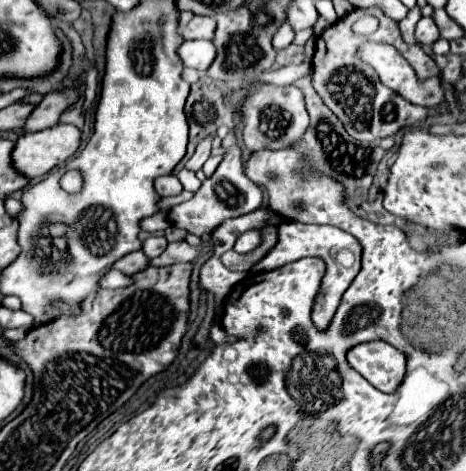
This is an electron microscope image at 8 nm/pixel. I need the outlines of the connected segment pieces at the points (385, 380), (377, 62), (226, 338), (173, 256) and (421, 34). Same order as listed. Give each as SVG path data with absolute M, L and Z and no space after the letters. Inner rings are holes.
M379 340L349 348L347 362L381 392L395 392L405 376L405 354Z
M363 42L361 46L359 46L359 50L357 50L357 58L361 58L363 62L367 62L369 66L373 66L375 68L375 72L377 72L377 76L379 76L379 80L387 86L387 88L391 88L391 90L395 90L399 96L403 96L405 100L409 100L409 102L421 105L421 106L437 106L443 102L443 98L445 98L445 94L443 94L443 88L441 88L441 80L439 78L429 78L429 80L419 80L417 78L417 74L415 74L415 70L411 68L411 64L397 52L397 48L395 46L391 46L391 44L385 44L385 42Z
M214 322L210 329L210 338L215 344L234 343L237 341L237 337L227 335L222 326L217 322Z
M185 240L181 242L169 242L167 250L151 260L151 266L171 266L177 262L193 262L201 254L201 244L199 246L189 246Z
M421 18L421 20L417 22L415 38L417 38L419 44L429 44L429 46L439 38L439 30L437 30L433 18Z

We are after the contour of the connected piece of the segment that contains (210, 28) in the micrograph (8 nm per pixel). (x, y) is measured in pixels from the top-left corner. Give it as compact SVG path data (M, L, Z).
M193 16L193 20L183 28L183 40L213 40L215 18L213 16Z

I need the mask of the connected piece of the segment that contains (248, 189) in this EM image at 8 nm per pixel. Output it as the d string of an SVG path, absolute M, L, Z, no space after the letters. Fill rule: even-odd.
M229 132L229 136L223 140L223 148L227 148L227 154L225 154L223 162L219 164L219 168L215 170L215 174L201 184L201 188L195 192L195 196L191 200L173 206L167 212L169 222L173 226L185 228L187 232L201 236L205 232L213 232L227 218L237 218L237 216L255 212L263 206L263 190L257 184L253 184L243 172L241 148L237 144L235 132Z

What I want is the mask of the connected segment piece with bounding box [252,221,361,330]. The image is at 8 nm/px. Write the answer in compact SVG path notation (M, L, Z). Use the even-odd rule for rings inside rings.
M283 221L279 224L279 242L265 258L261 259L252 270L254 272L271 271L279 266L294 262L304 257L319 256L326 264L326 273L321 281L321 290L315 298L315 306L311 312L311 320L317 330L325 330L331 322L333 310L337 308L341 294L349 288L351 280L357 276L361 268L361 244L351 234L329 225L302 224L295 221ZM349 270L349 272L347 272Z

